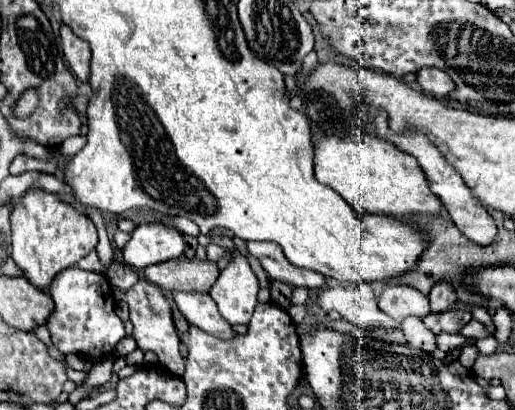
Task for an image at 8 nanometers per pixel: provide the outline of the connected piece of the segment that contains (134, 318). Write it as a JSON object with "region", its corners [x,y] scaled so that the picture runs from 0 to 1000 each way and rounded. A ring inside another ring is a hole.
{"region":[[[270,683],[250,707],[219,702],[219,717],[223,717],[227,732],[243,732],[250,741],[254,785],[258,785],[258,820],[266,829],[266,844],[278,859],[285,859],[285,854],[301,859],[309,868],[313,888],[320,888],[340,917],[351,917],[355,902],[359,902],[359,878],[348,863],[348,820],[344,820],[344,805],[336,795],[336,780],[332,780],[328,737],[313,717],[313,707],[297,693],[289,693],[285,683]]]}

